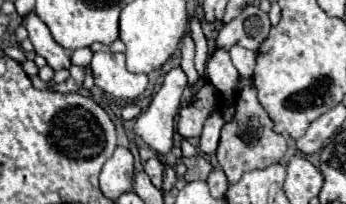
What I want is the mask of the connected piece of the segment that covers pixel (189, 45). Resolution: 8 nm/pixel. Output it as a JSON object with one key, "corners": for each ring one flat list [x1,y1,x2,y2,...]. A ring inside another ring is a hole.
{"corners":[[186,34,182,38,182,62,180,62,182,70,186,72,188,76,188,82,190,84,196,84,198,80,198,72,194,68,194,40,192,40,192,34]]}

